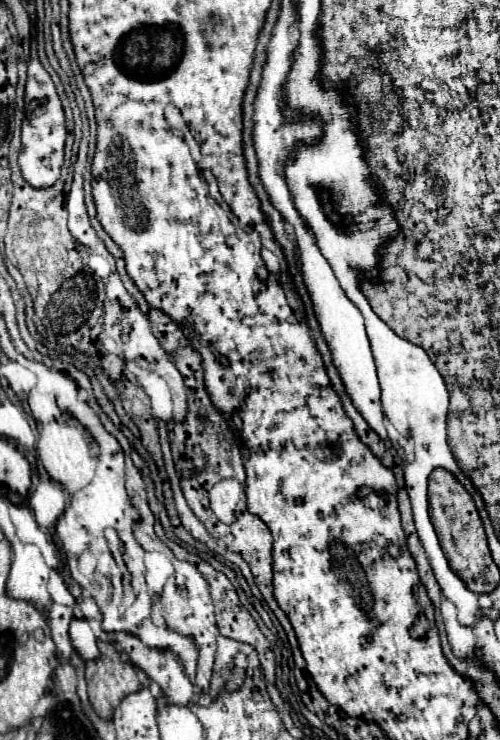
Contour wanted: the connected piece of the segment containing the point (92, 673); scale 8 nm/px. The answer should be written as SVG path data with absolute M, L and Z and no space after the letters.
M98 643L100 659L86 663L90 705L102 719L110 719L116 705L130 693L142 689L132 663L120 659L112 643Z

